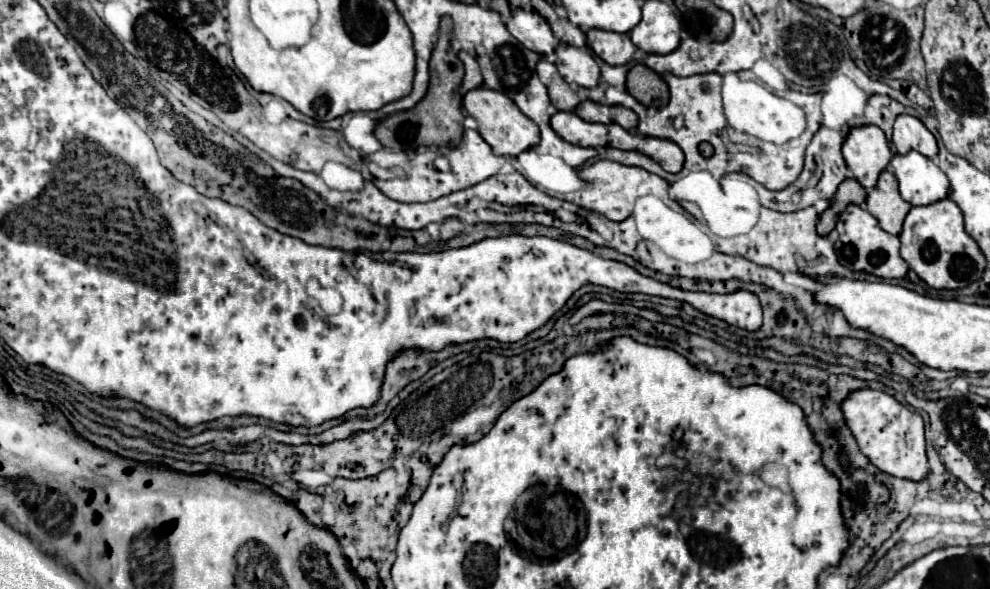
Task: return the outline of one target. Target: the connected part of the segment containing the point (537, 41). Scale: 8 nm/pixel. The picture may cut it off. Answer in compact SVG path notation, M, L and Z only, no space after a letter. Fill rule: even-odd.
M514 10L506 20L506 28L520 44L542 56L554 54L554 48L560 44L560 40L556 40L552 34L548 22L534 10Z

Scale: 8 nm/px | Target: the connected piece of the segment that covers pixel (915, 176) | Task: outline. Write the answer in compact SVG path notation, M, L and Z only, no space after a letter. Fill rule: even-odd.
M908 152L906 156L900 156L896 154L890 162L894 166L894 174L898 178L898 188L900 188L900 194L906 202L910 202L912 206L928 206L928 204L934 204L938 200L944 200L948 196L948 178L946 174L926 156L922 156L920 152Z

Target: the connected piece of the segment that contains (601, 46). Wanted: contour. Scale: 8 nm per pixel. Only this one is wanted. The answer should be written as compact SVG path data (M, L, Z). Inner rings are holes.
M588 30L586 34L588 46L594 50L610 66L622 66L632 60L636 46L632 44L628 34L606 32L606 30Z

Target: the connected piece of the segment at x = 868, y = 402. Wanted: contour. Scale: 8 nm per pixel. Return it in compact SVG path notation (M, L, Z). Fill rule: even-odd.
M858 388L848 392L842 402L842 416L854 434L862 454L882 472L908 478L922 480L928 474L926 448L924 448L924 422L918 412L910 412L904 404L892 398L886 392L872 388Z

